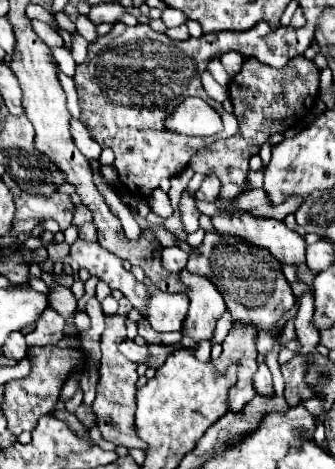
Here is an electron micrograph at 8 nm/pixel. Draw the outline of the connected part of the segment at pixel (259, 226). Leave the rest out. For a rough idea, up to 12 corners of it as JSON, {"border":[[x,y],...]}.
{"border":[[224,213],[212,223],[218,233],[266,249],[280,265],[314,287],[306,243],[284,221]]}

